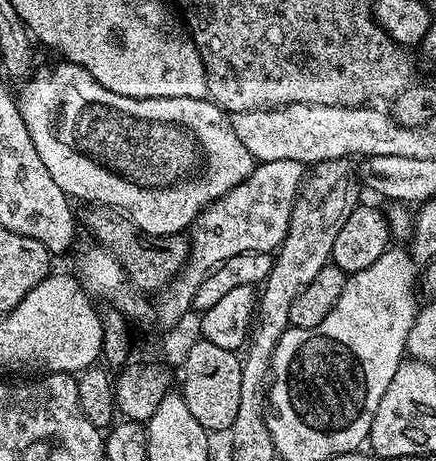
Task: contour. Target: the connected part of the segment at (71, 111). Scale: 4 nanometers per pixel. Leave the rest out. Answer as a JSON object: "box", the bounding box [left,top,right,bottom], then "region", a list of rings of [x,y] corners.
{"box":[17,60,257,234],"region":[[[59,60],[56,63],[52,70],[47,66],[40,65],[31,77],[22,83],[23,91],[18,91],[17,101],[21,116],[25,120],[25,128],[29,128],[33,148],[37,148],[37,156],[41,156],[45,168],[49,168],[49,176],[53,176],[53,184],[57,184],[57,188],[64,190],[68,199],[80,198],[80,203],[83,204],[100,202],[122,210],[127,217],[132,218],[138,224],[140,230],[147,234],[183,234],[206,206],[210,206],[212,202],[225,196],[225,192],[237,188],[237,184],[245,181],[255,169],[257,165],[255,157],[251,155],[249,148],[245,148],[245,144],[241,144],[241,140],[237,140],[237,132],[233,132],[231,127],[231,118],[220,106],[215,105],[207,98],[130,98],[121,96],[117,92],[109,92],[109,88],[97,84],[97,80],[93,80],[93,76],[89,76],[89,72],[85,68],[66,60]]]}

